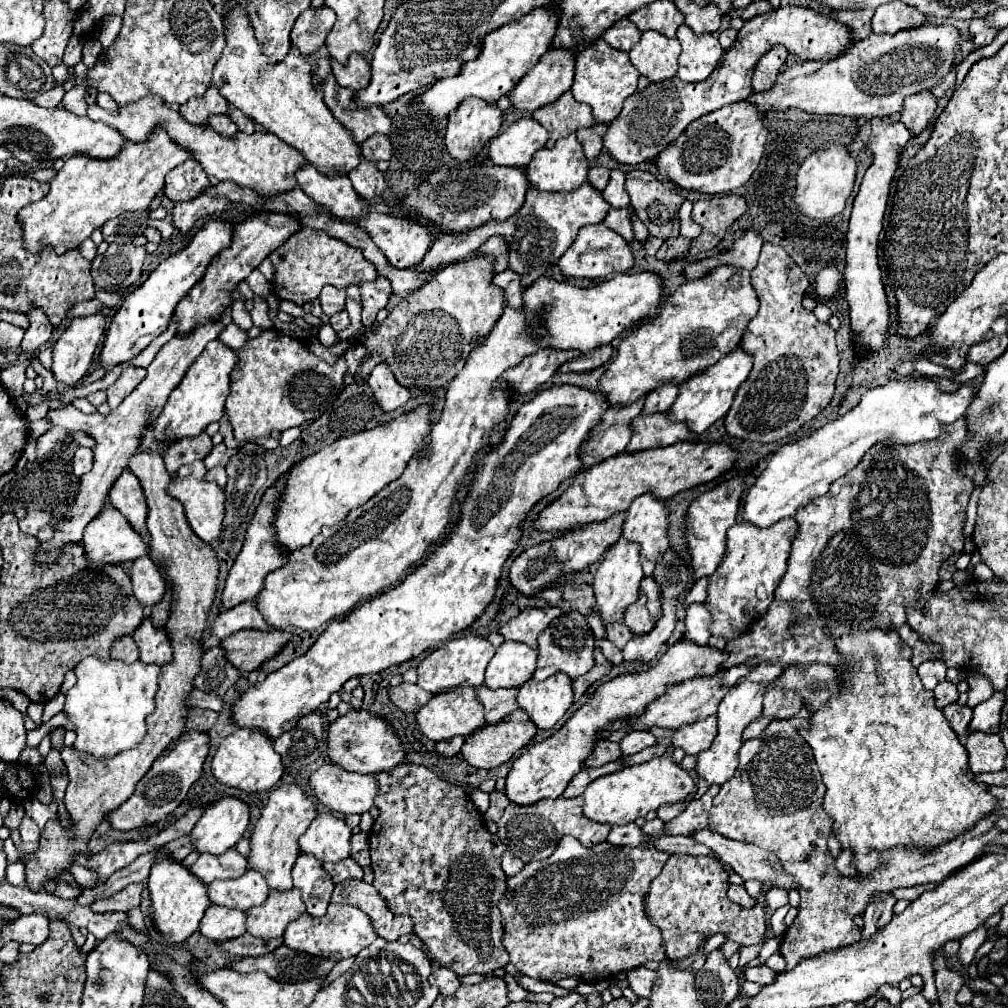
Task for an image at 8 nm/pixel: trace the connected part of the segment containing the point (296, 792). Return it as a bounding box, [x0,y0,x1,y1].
[248,783,318,891]

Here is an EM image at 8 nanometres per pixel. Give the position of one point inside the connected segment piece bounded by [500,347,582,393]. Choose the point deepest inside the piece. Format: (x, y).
(534, 370)

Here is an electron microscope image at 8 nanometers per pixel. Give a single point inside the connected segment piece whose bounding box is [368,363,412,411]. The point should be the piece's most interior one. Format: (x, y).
(390, 395)

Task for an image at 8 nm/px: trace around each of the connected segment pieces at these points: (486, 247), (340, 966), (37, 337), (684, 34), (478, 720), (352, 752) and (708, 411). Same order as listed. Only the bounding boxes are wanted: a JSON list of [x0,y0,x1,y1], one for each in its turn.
[[478,237,508,273],[322,957,355,988],[20,305,54,351],[676,23,724,81],[416,687,484,743],[328,709,406,775],[670,347,752,433]]

